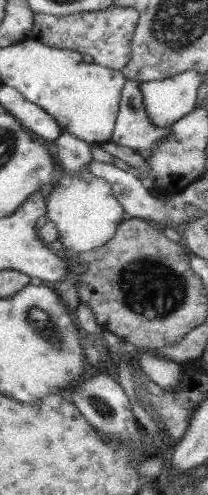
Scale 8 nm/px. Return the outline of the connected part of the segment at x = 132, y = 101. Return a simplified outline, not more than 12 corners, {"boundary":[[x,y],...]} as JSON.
{"boundary":[[127,79],[110,139],[135,152],[155,149],[171,126],[155,126]]}

